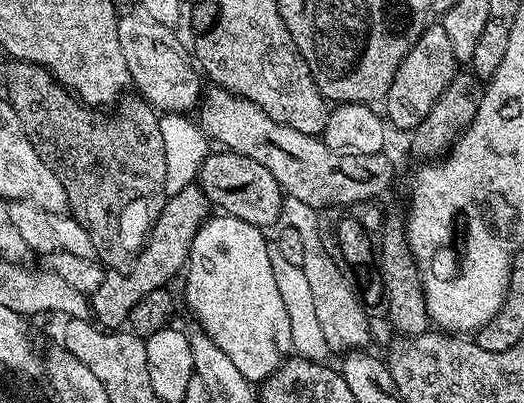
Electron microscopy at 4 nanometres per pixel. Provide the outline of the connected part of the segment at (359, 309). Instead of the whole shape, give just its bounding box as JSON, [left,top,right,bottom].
[281,196,371,351]

